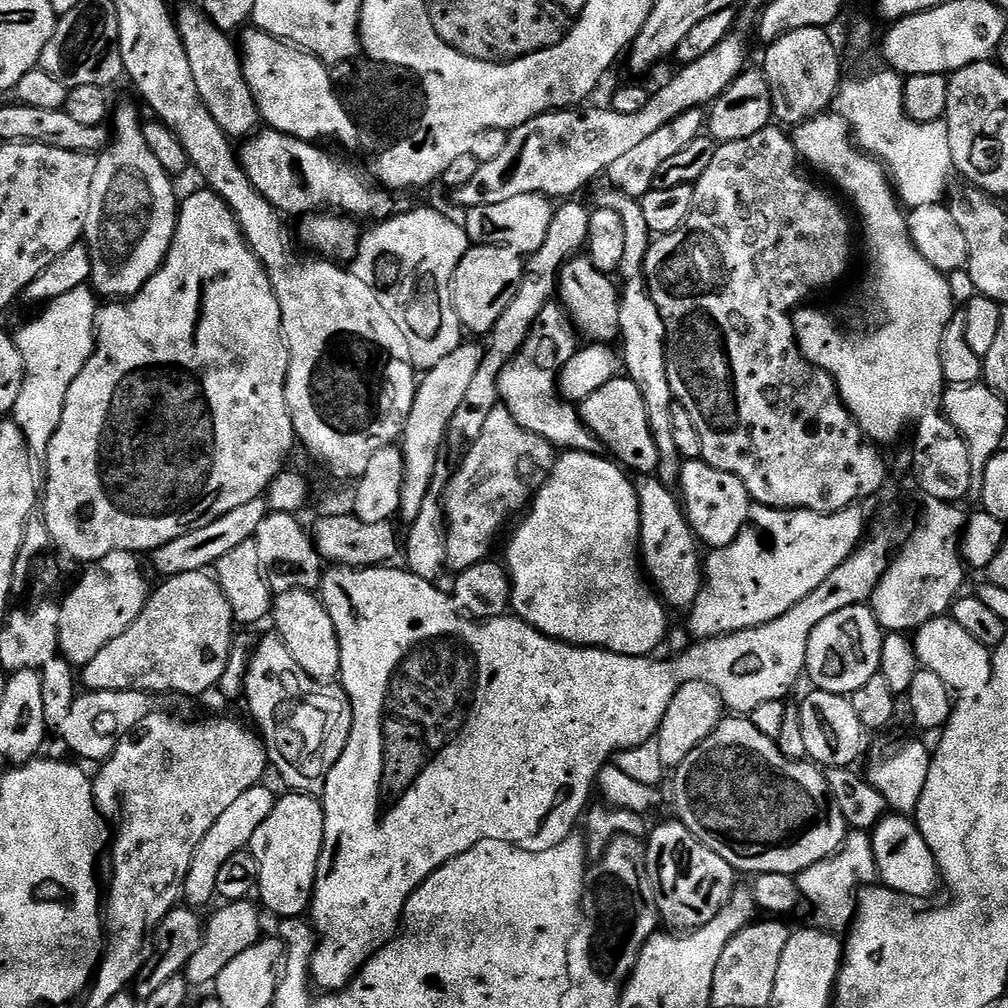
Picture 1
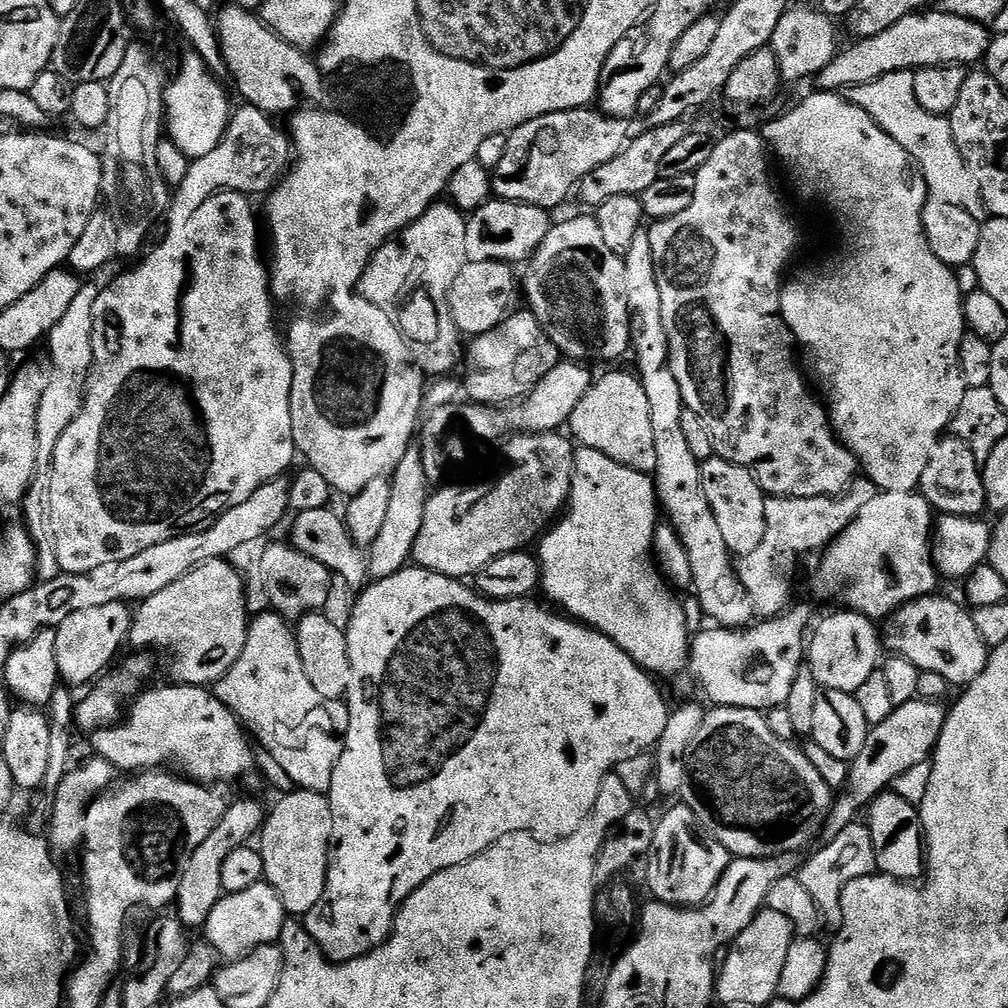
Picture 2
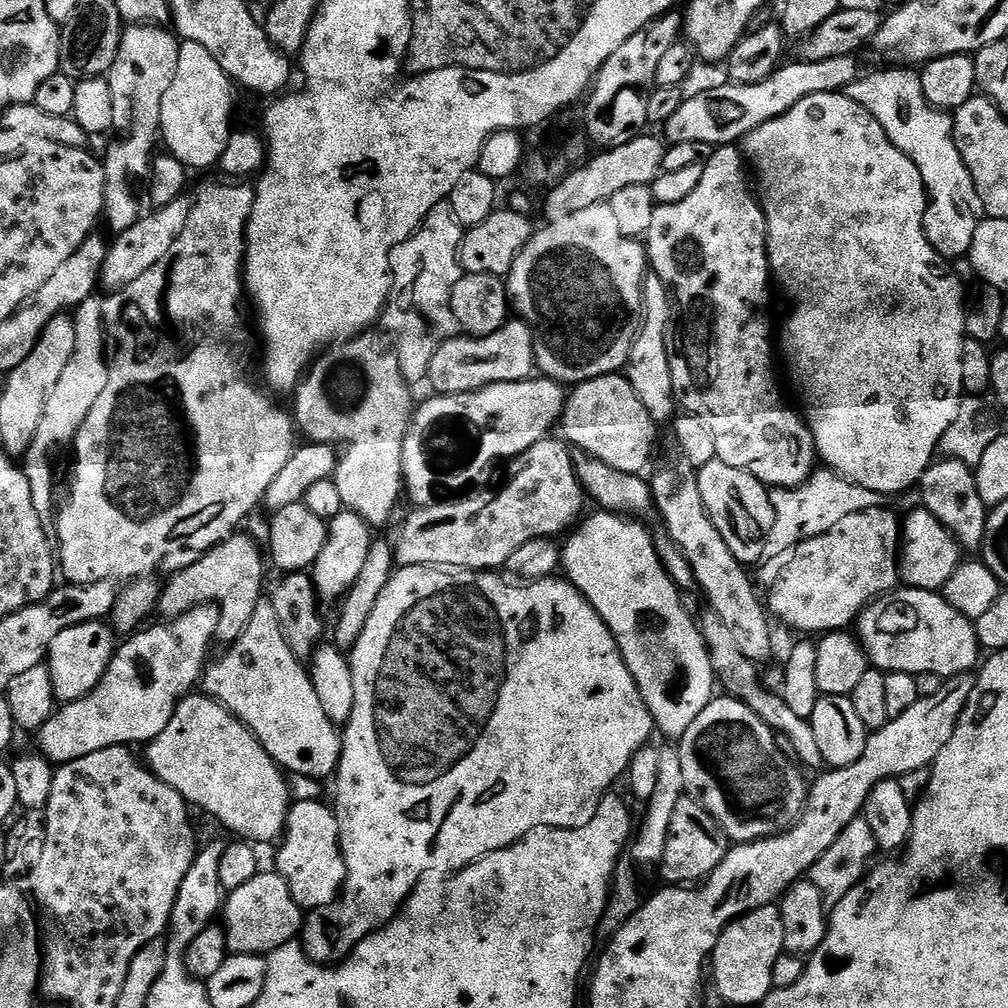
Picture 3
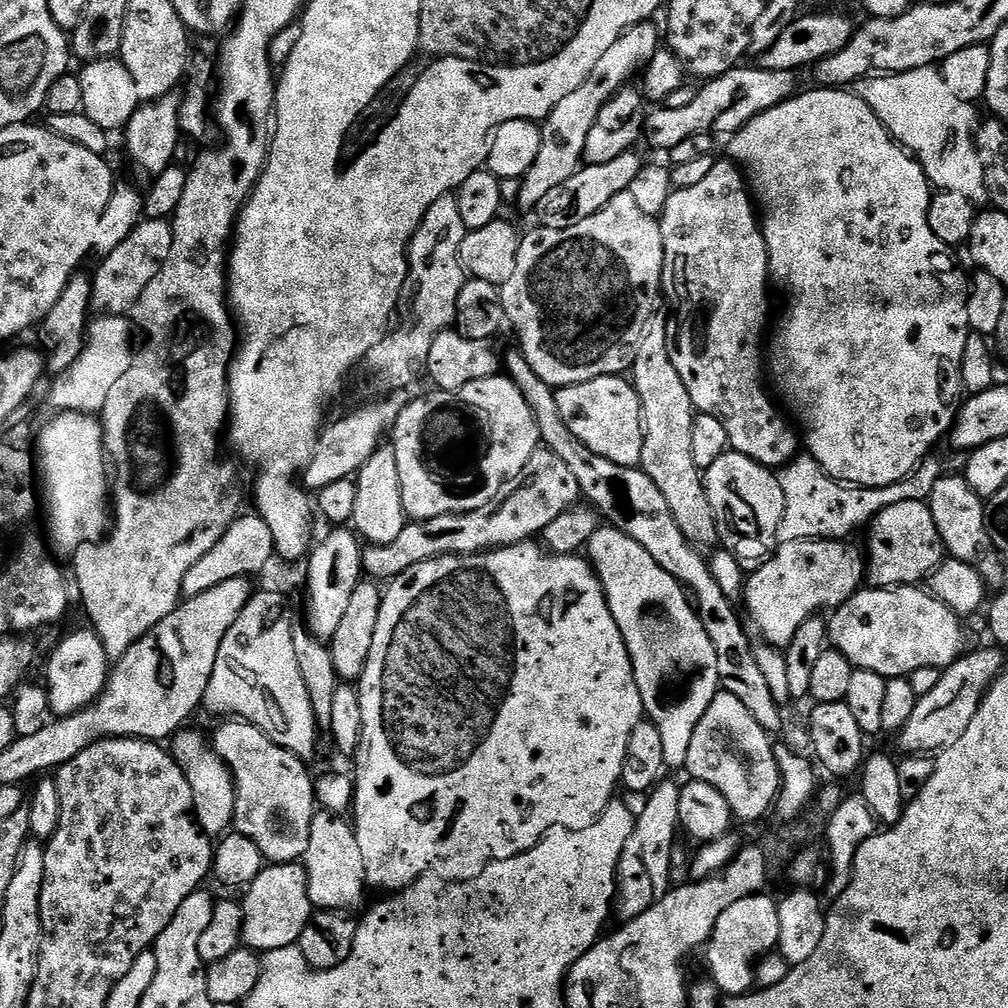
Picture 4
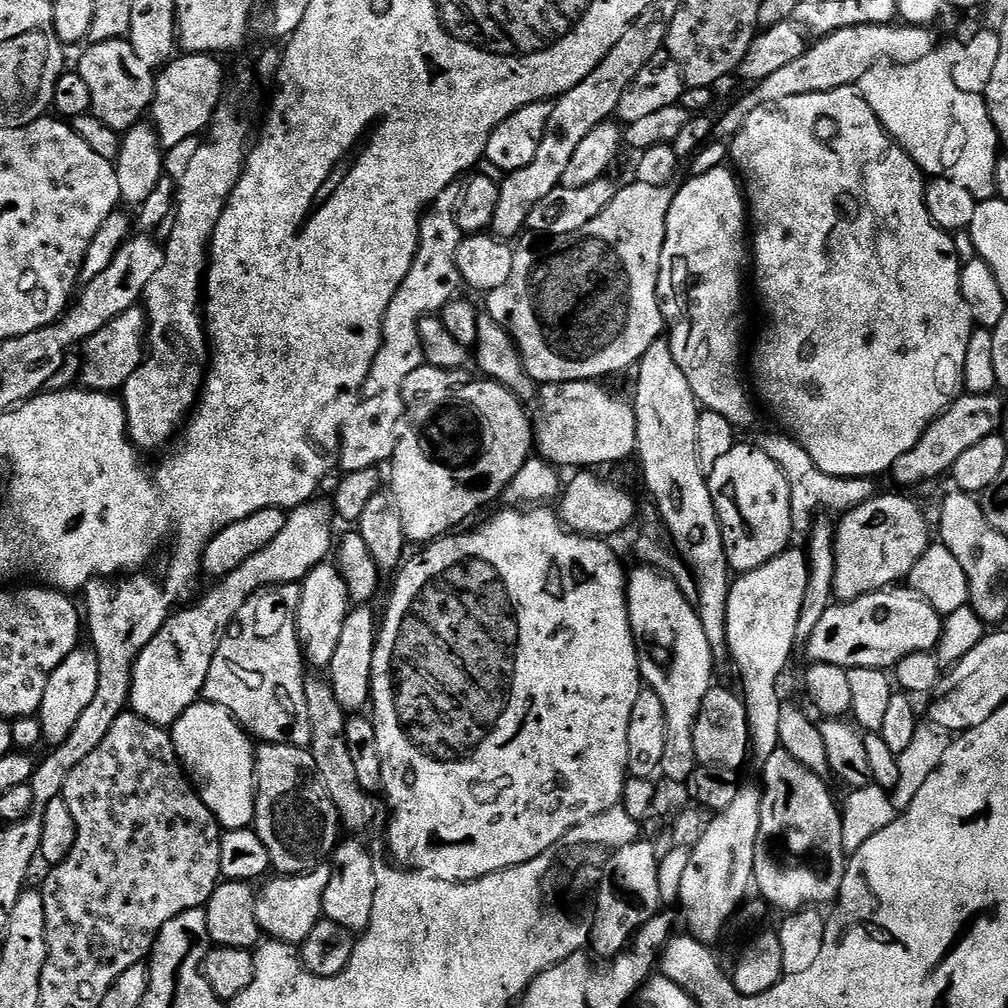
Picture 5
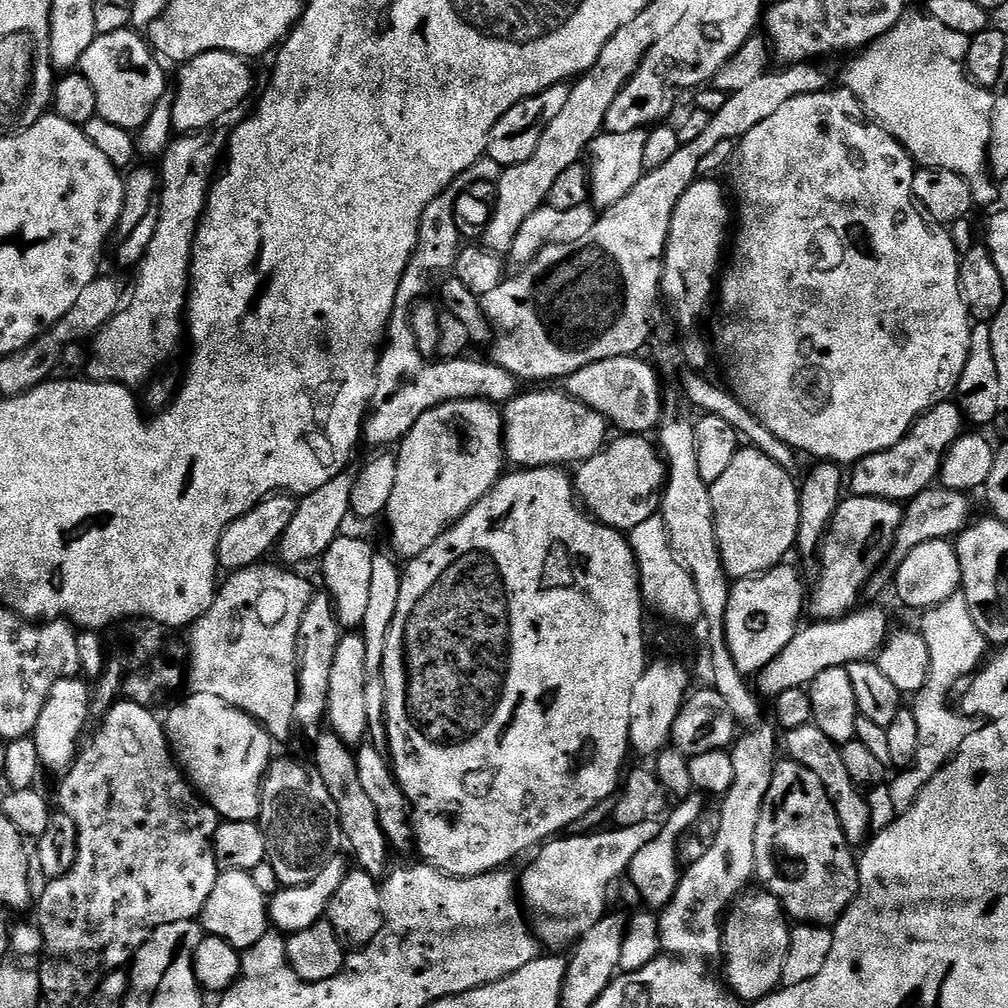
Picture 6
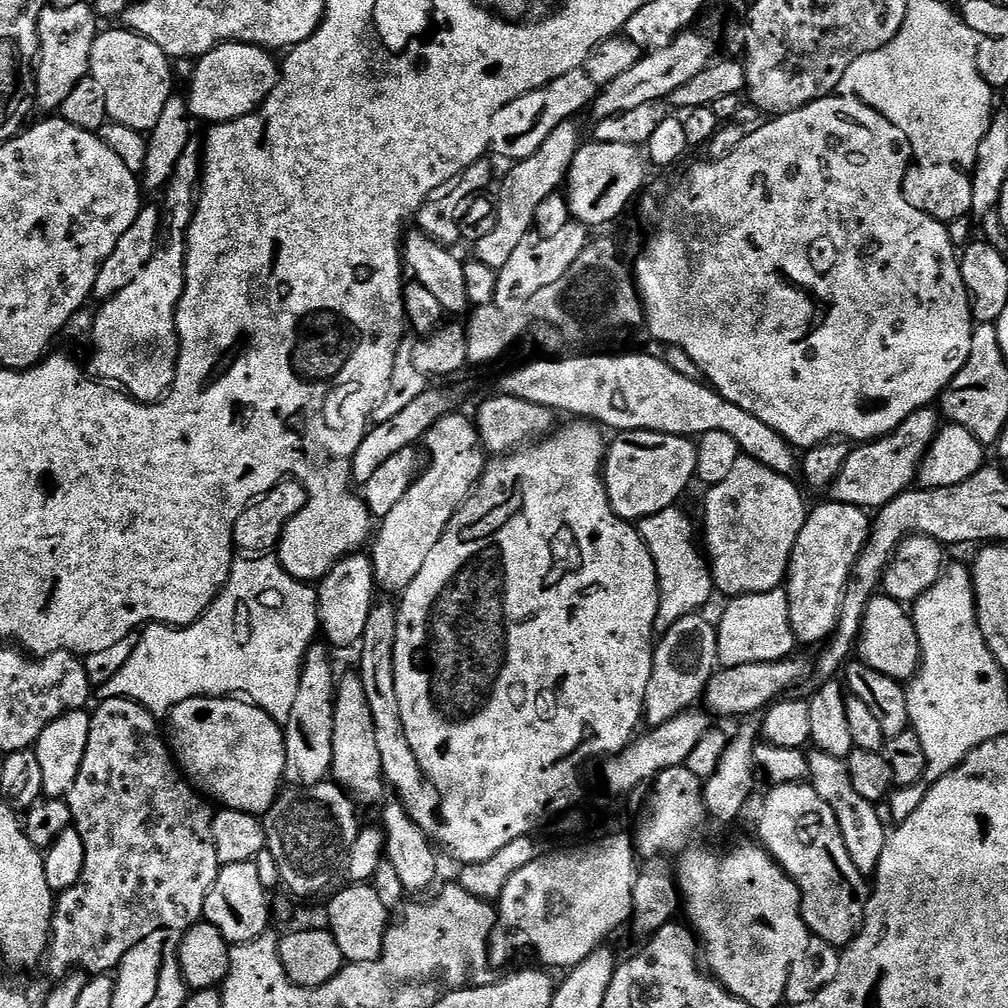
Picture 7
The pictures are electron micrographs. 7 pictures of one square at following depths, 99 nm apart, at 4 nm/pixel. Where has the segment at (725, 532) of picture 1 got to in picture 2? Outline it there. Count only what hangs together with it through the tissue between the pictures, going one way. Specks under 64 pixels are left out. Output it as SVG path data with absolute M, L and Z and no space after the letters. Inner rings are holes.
M709 458L701 463L700 482L704 487L706 502L714 514L714 522L718 524L718 530L722 530L722 542L728 547L729 553L741 557L751 552L762 535L766 499L766 494L756 485L751 471L719 458Z

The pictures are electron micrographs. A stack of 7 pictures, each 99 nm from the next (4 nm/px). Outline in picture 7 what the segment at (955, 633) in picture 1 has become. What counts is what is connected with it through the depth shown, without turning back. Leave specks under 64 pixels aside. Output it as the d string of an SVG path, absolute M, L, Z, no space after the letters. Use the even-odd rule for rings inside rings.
M789 658L786 660L775 660L774 662L754 662L746 666L730 666L729 668L721 667L715 671L704 687L702 695L703 703L706 705L709 713L715 714L717 712L720 716L744 716L746 718L750 712L759 713L767 709L773 702L781 699L785 695L784 692L791 684L796 684L804 676L804 664L797 658Z

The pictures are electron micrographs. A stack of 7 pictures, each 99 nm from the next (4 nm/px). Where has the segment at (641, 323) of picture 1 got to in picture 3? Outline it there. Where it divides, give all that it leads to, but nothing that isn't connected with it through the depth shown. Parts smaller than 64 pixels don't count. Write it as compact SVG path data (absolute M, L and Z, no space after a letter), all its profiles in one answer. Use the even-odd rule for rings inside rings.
M687 466L681 468L660 468L650 476L652 502L655 511L660 511L664 519L663 531L682 550L686 562L690 562L690 570L694 570L694 578L699 591L704 591L708 599L707 607L726 622L726 630L734 634L734 642L738 650L746 654L753 664L763 665L763 660L772 656L772 628L768 625L769 613L762 603L762 596L756 593L752 580L748 577L749 569L730 554L730 546L718 534L718 526L704 509L702 494L698 490L697 473Z

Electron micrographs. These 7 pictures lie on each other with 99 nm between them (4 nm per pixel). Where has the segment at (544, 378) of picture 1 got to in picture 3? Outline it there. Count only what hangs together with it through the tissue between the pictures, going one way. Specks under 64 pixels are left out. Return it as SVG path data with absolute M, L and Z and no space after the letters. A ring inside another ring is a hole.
M519 318L509 319L494 334L469 336L456 334L443 340L430 358L426 379L432 383L433 393L445 396L459 392L473 392L491 384L526 380L536 368L536 355L532 345L532 332Z

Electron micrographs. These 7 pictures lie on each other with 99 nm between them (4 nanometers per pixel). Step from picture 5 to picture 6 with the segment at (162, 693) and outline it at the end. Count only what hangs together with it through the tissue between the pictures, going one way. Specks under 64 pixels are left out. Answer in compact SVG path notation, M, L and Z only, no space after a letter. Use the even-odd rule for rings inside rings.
M352 470L340 472L330 478L326 486L318 486L318 490L307 493L297 503L294 518L290 518L290 526L286 526L278 545L278 553L285 560L281 560L285 565L296 566L292 564L304 564L307 560L319 561L330 542L334 542L341 535L343 528L340 527L350 520L356 475Z

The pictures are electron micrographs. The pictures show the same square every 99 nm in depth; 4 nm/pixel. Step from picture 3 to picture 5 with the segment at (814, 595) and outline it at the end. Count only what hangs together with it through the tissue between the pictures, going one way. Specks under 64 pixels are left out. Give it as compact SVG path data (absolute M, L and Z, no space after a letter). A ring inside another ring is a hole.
M789 550L778 554L766 566L737 575L731 581L726 630L728 631L728 655L736 663L740 680L744 683L742 699L748 709L748 742L757 761L770 758L780 748L778 738L778 714L780 675L797 647L796 627L798 613L802 611L802 598L806 598L808 558L803 551Z

